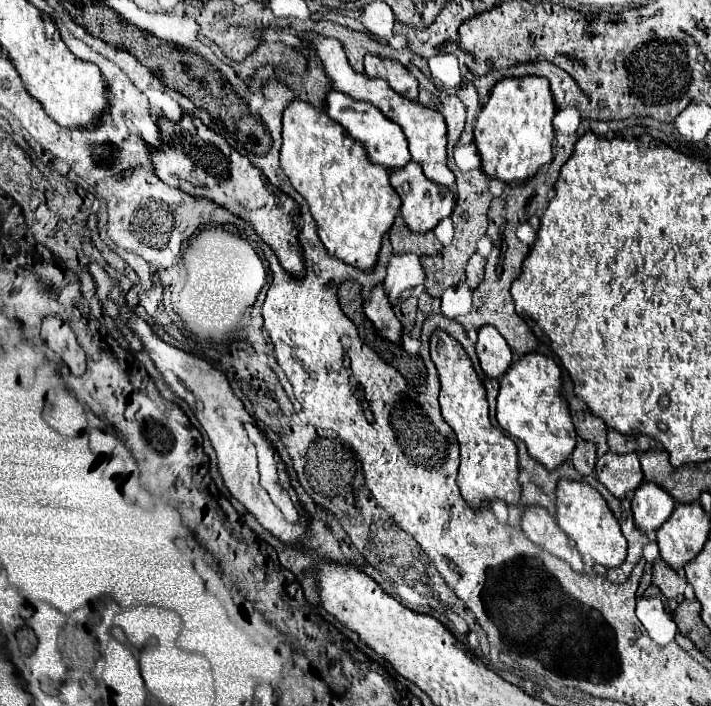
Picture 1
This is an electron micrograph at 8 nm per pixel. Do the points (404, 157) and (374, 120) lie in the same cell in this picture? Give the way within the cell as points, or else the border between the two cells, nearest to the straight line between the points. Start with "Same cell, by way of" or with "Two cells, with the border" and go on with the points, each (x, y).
Same cell, by way of (401, 153)

